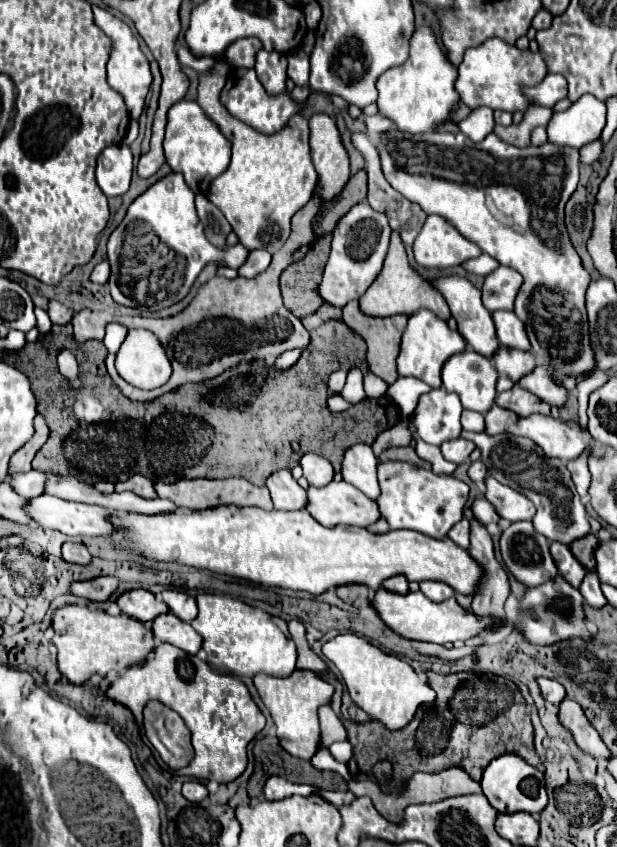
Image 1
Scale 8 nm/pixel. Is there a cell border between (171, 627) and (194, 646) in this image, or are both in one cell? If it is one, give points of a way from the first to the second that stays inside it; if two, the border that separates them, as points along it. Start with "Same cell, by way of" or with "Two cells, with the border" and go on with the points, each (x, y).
Same cell, by way of (181, 641)

